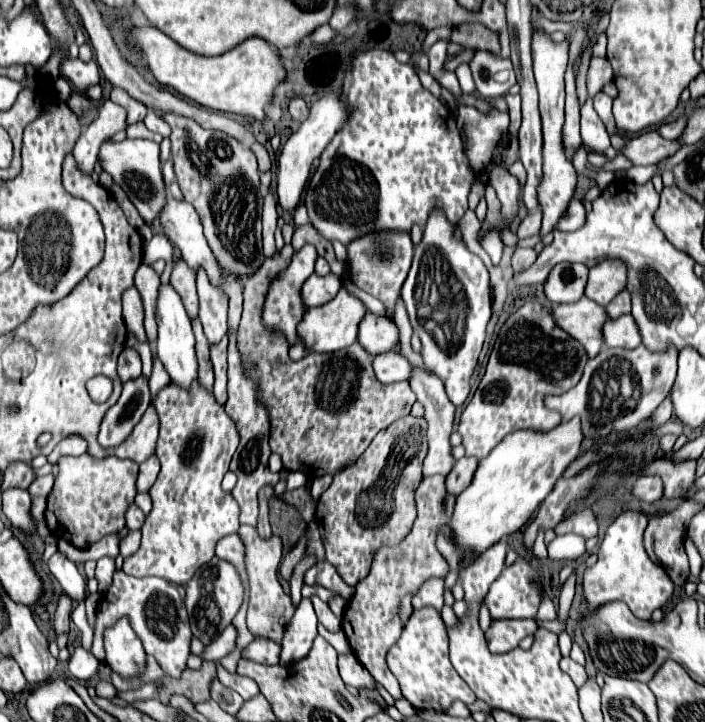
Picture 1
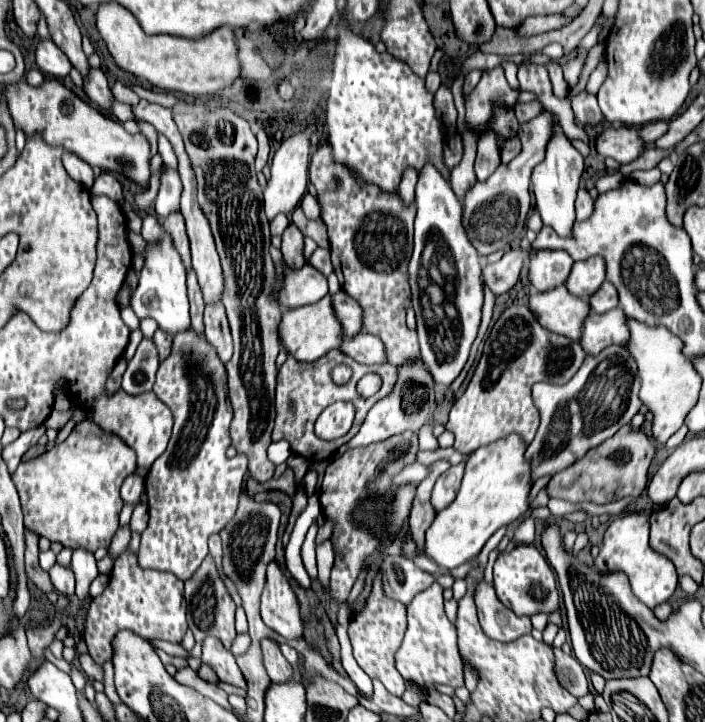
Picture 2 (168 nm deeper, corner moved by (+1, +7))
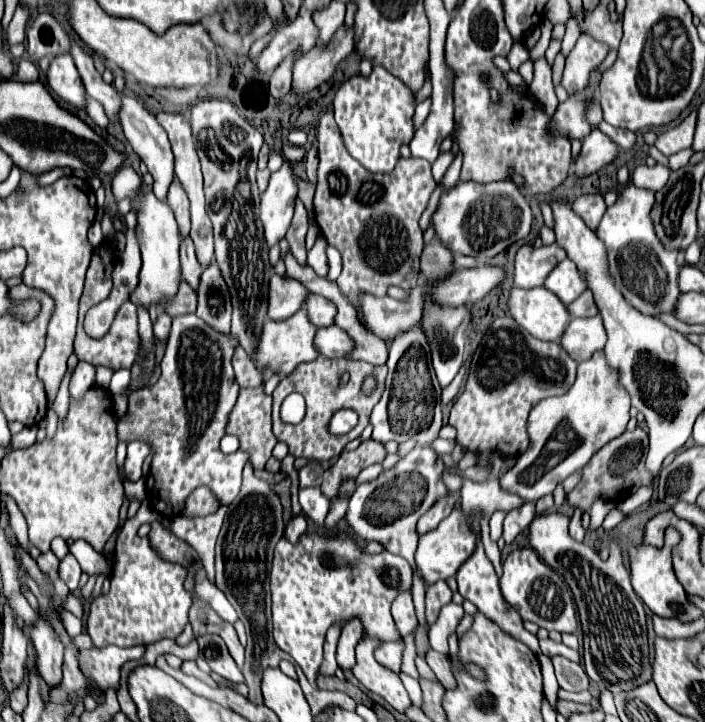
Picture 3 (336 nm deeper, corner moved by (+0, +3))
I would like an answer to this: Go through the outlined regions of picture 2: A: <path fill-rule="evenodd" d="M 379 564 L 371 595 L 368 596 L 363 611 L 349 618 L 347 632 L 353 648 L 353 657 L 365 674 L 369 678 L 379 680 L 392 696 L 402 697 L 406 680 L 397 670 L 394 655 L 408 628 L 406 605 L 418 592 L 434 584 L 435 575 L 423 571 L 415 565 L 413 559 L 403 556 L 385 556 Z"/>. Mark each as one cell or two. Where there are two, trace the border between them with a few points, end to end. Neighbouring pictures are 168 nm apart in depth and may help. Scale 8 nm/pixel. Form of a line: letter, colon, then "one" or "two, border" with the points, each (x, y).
A: two, border (379, 572), (382, 592), (388, 597), (401, 600), (406, 604)

